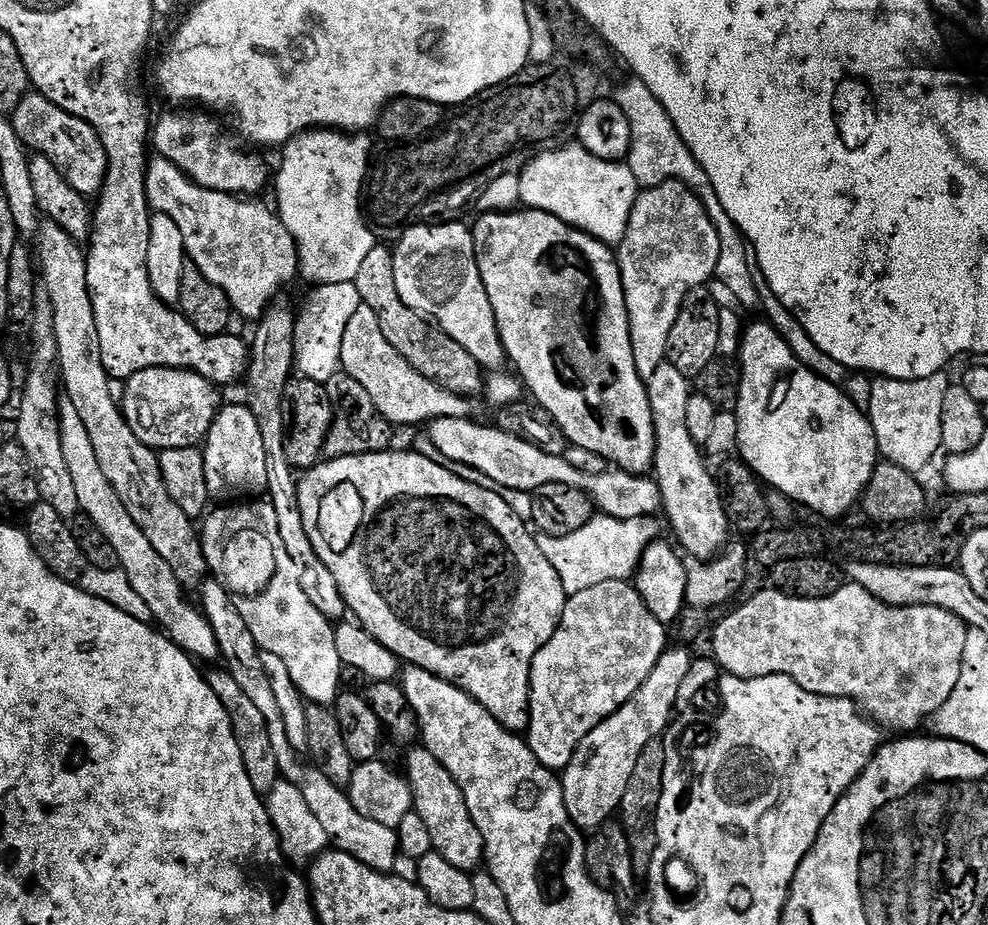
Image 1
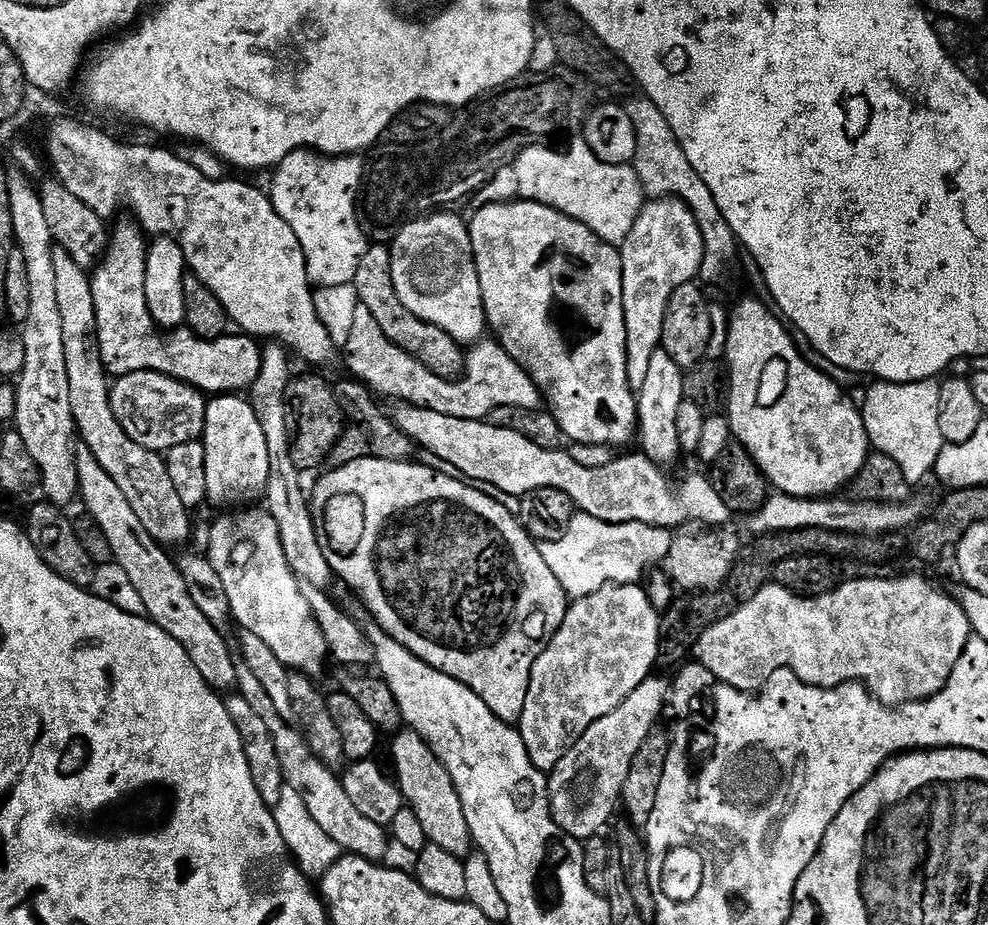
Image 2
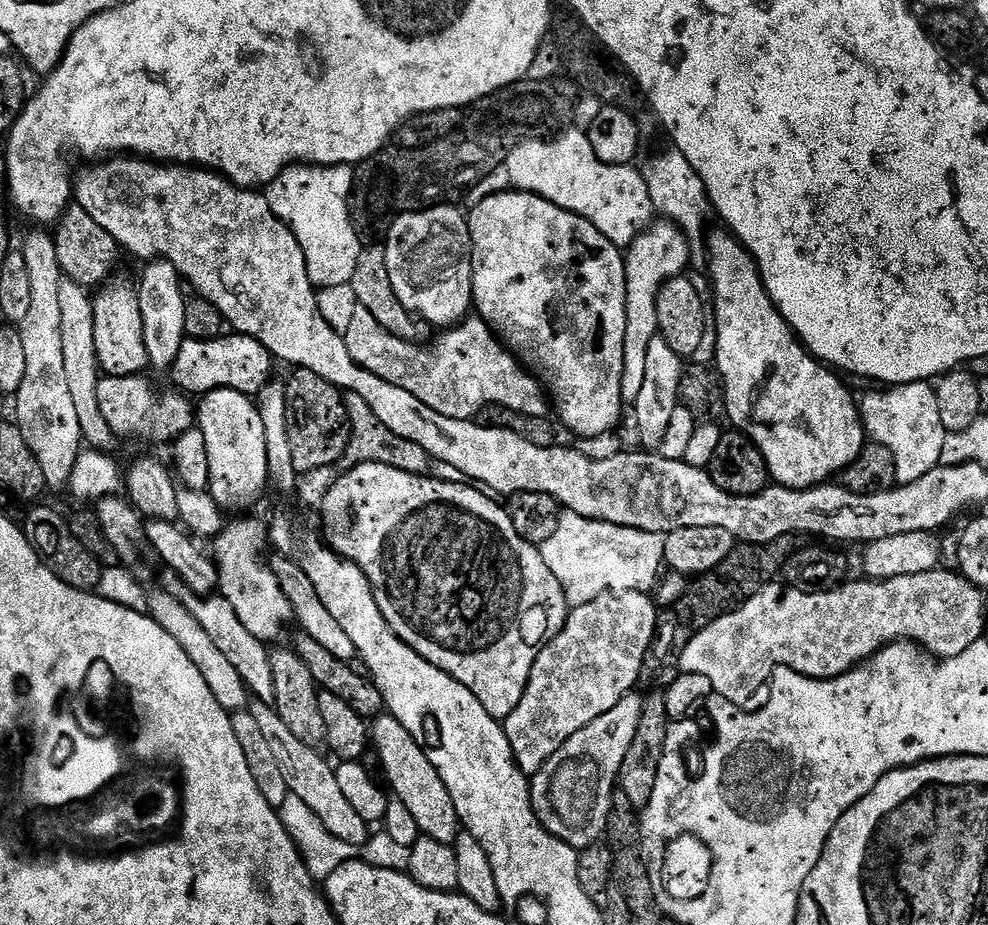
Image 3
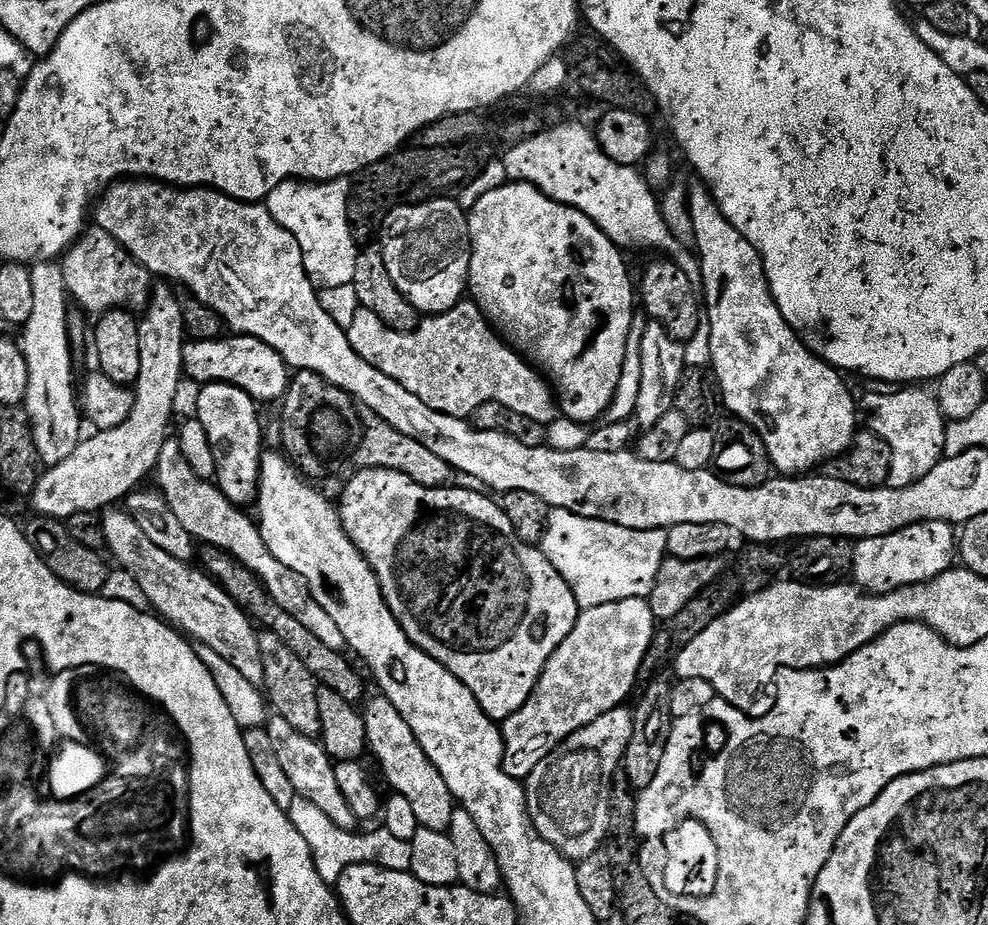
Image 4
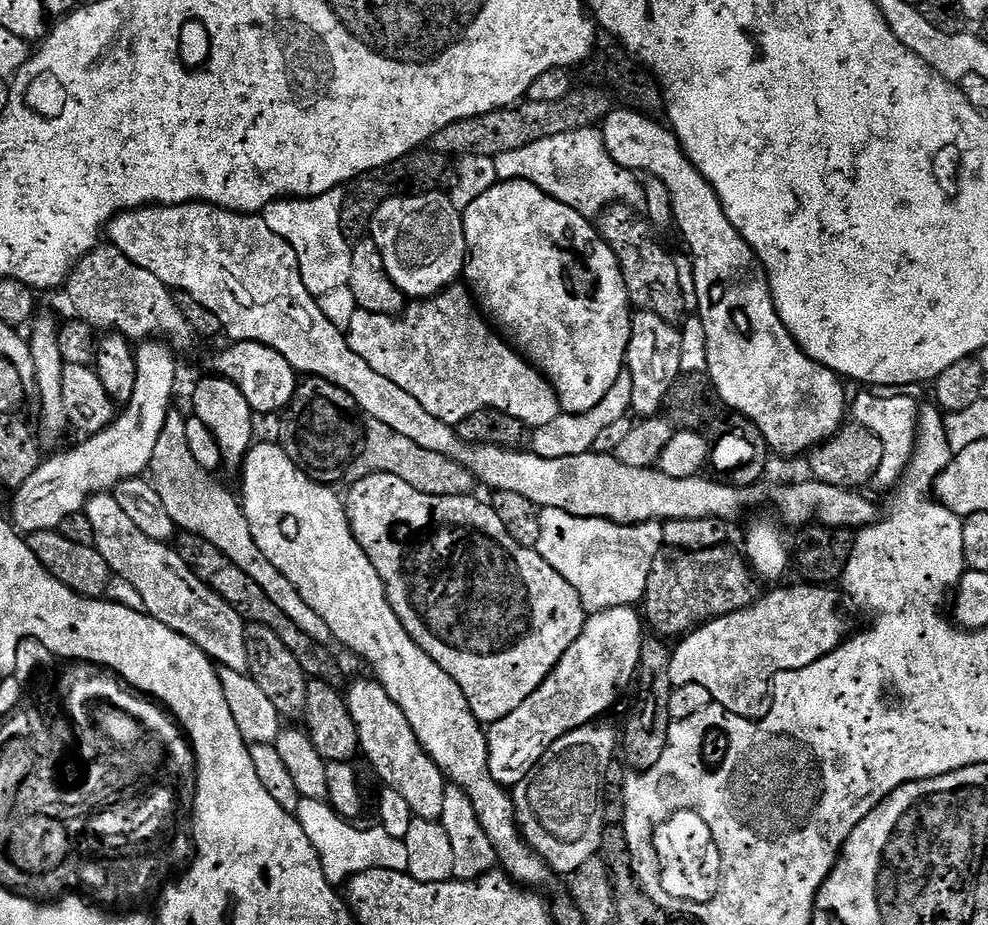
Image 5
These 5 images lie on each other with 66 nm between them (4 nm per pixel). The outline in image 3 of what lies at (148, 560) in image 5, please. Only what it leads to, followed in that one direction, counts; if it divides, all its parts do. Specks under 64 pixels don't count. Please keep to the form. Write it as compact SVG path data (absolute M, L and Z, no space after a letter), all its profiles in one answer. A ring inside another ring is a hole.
M213 594L207 598L192 598L192 601L187 601L186 607L192 613L192 617L200 623L202 630L206 630L206 634L210 634L214 646L218 646L218 650L222 650L222 655L232 663L234 670L238 670L238 674L242 674L242 682L246 682L251 695L257 700L275 705L276 683L274 682L274 670L270 668L272 654L269 645L265 641L254 638L254 634L250 634L250 630L246 630L246 626L242 626L242 618L238 618L238 614L234 614L234 606L230 606L230 602L223 596Z

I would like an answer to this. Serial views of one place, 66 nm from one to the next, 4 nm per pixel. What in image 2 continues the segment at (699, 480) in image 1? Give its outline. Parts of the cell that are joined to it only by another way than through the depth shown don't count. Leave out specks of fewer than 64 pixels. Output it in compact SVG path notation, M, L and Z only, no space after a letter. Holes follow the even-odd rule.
M663 350L656 352L650 358L650 367L646 373L646 382L638 389L636 398L636 419L638 421L638 441L643 455L655 460L661 466L669 466L682 456L682 449L678 442L678 406L685 400L684 378L685 369L670 358Z

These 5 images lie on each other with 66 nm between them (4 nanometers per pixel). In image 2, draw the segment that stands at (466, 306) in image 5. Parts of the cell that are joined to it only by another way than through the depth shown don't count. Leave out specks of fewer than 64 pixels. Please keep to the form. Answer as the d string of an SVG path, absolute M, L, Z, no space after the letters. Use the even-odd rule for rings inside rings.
M360 304L354 310L354 326L350 329L346 351L348 368L352 371L349 373L360 383L367 384L373 393L381 397L389 396L395 402L413 404L415 408L450 414L450 418L484 420L490 410L498 406L540 408L542 404L542 393L528 373L492 338L477 343L467 353L459 378L439 376L422 366L422 362L418 362L406 350L394 346L394 342L382 334L378 322L374 322L374 314Z

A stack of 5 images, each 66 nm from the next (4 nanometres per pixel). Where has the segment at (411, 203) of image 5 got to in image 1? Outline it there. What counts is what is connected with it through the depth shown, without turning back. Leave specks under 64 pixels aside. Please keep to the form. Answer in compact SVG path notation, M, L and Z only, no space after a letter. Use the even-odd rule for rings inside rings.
M425 222L403 229L404 237L394 244L392 253L398 294L410 310L433 321L437 328L450 334L458 346L466 346L481 369L503 369L504 347L494 318L494 306L490 306L486 286L482 286L472 228L444 223L448 222Z

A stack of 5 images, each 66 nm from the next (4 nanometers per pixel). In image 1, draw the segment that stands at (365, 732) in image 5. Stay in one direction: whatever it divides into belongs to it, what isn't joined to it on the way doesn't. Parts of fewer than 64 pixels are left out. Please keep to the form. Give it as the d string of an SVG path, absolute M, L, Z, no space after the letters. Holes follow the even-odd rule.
M416 746L409 752L412 753L408 756L406 779L412 787L414 810L430 829L433 849L446 858L446 862L458 866L458 870L475 873L485 863L484 839L478 826L474 826L474 818L470 818L470 810L466 808L466 798L458 782L454 782L450 770L446 770L446 766L442 766L428 748Z

